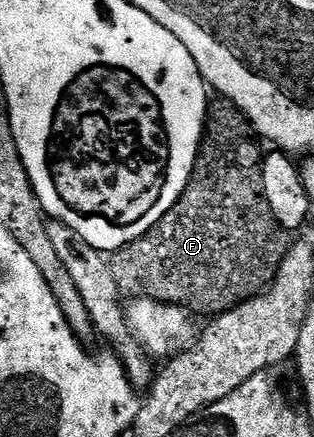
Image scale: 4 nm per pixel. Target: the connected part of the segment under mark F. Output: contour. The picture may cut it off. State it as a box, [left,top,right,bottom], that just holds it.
[108,97,290,317]

